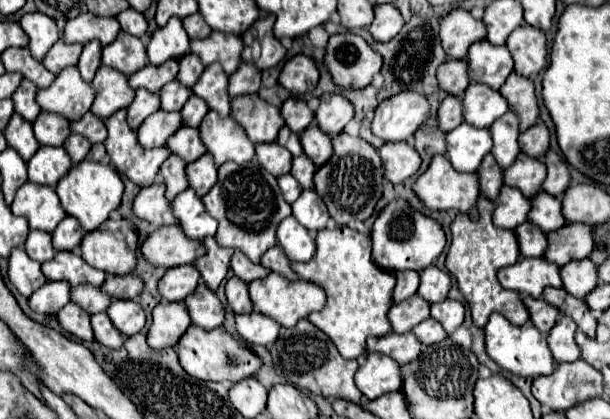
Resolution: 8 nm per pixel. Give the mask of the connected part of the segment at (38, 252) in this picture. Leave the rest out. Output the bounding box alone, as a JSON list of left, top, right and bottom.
[25,230,55,262]

